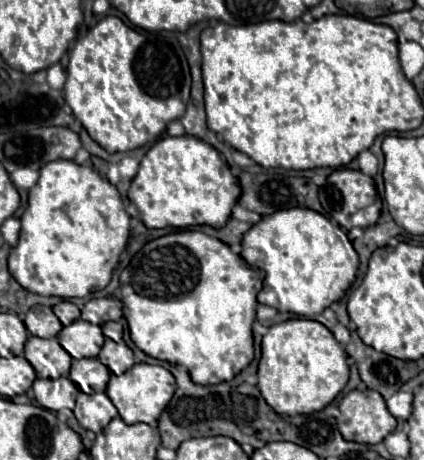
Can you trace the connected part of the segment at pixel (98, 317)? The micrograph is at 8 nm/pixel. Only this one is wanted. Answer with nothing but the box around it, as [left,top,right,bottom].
[82,298,122,326]

